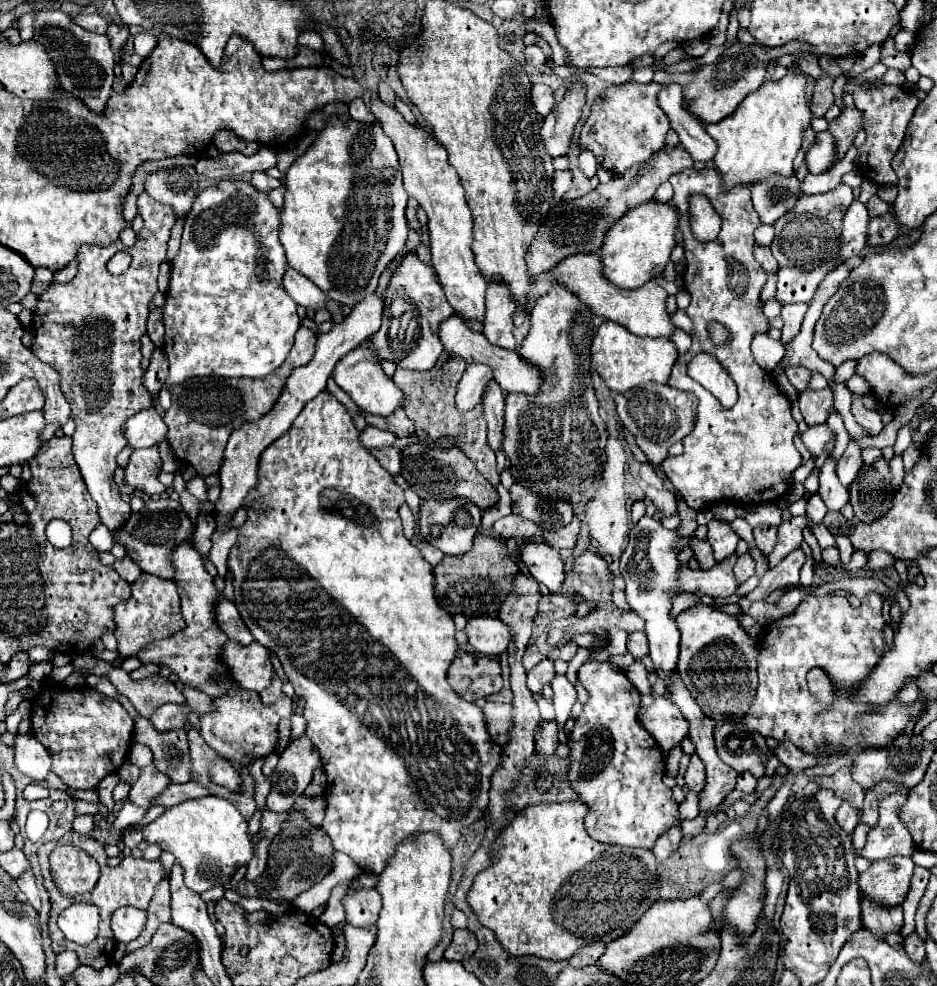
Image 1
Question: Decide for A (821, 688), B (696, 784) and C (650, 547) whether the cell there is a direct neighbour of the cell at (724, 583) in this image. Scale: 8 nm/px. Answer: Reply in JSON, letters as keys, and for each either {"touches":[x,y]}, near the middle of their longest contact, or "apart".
{"A":"apart","B":"apart","C":{"touches":[678,579]}}

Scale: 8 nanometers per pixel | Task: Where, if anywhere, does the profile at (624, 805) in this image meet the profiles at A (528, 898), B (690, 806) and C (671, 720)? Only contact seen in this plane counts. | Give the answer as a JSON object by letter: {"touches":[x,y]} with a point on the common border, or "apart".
{"A":{"touches":[601,841]},"B":{"touches":[678,812]},"C":{"touches":[648,732]}}

